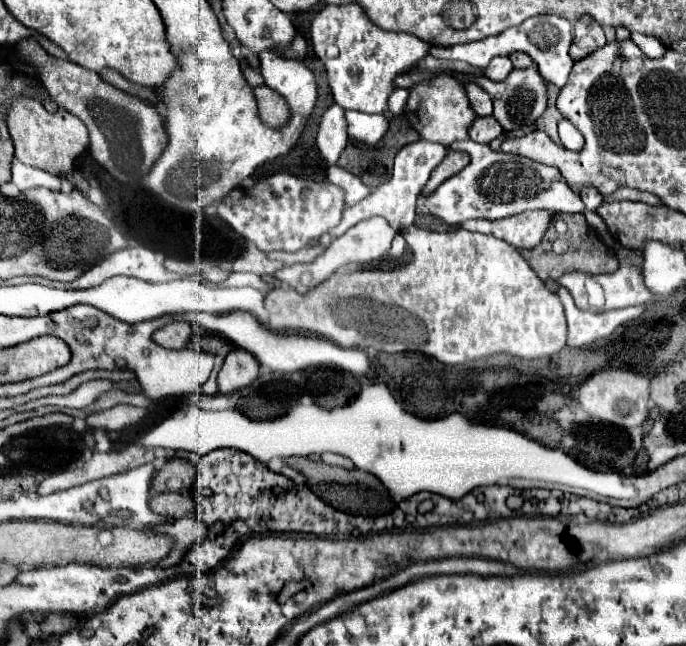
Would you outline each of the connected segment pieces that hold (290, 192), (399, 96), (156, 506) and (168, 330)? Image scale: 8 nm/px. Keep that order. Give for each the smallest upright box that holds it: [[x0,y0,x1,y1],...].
[[219,172,345,252],[387,88,407,116],[151,492,197,518],[153,322,191,350]]

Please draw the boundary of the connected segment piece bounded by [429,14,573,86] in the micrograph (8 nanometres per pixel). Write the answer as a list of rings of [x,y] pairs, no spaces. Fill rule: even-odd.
[[[545,14],[545,16],[527,18],[519,26],[507,28],[499,36],[489,36],[489,38],[483,38],[483,40],[477,40],[477,42],[449,46],[449,48],[433,46],[429,50],[429,54],[433,54],[435,58],[443,58],[443,60],[463,60],[463,62],[483,70],[491,62],[491,58],[495,58],[495,56],[505,56],[505,54],[509,56],[511,52],[529,52],[531,60],[539,66],[539,74],[543,78],[547,78],[549,84],[563,86],[567,82],[567,76],[569,76],[571,68],[573,68],[573,58],[569,56],[571,40],[573,40],[573,26],[571,26],[571,22],[567,22],[567,20],[559,18],[559,16]]]

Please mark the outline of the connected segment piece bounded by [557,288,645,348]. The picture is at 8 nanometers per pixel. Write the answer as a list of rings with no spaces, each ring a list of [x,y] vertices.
[[[559,288],[557,294],[563,302],[567,326],[569,326],[567,344],[575,346],[575,348],[583,348],[597,338],[607,338],[617,326],[639,318],[645,310],[645,306],[633,306],[633,308],[621,308],[621,310],[609,310],[603,314],[593,314],[587,310],[585,312],[579,310],[575,306],[571,294],[565,288]]]

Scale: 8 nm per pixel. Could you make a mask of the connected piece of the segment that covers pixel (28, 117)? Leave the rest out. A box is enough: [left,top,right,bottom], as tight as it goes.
[7,96,89,176]

